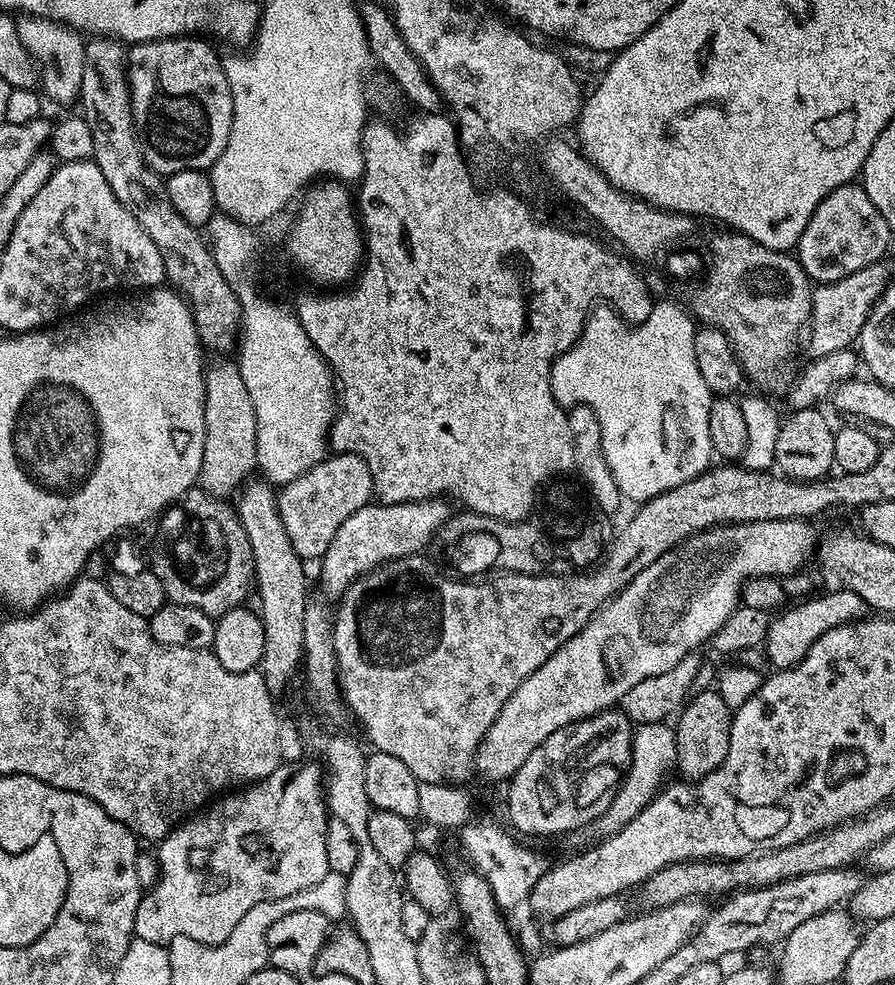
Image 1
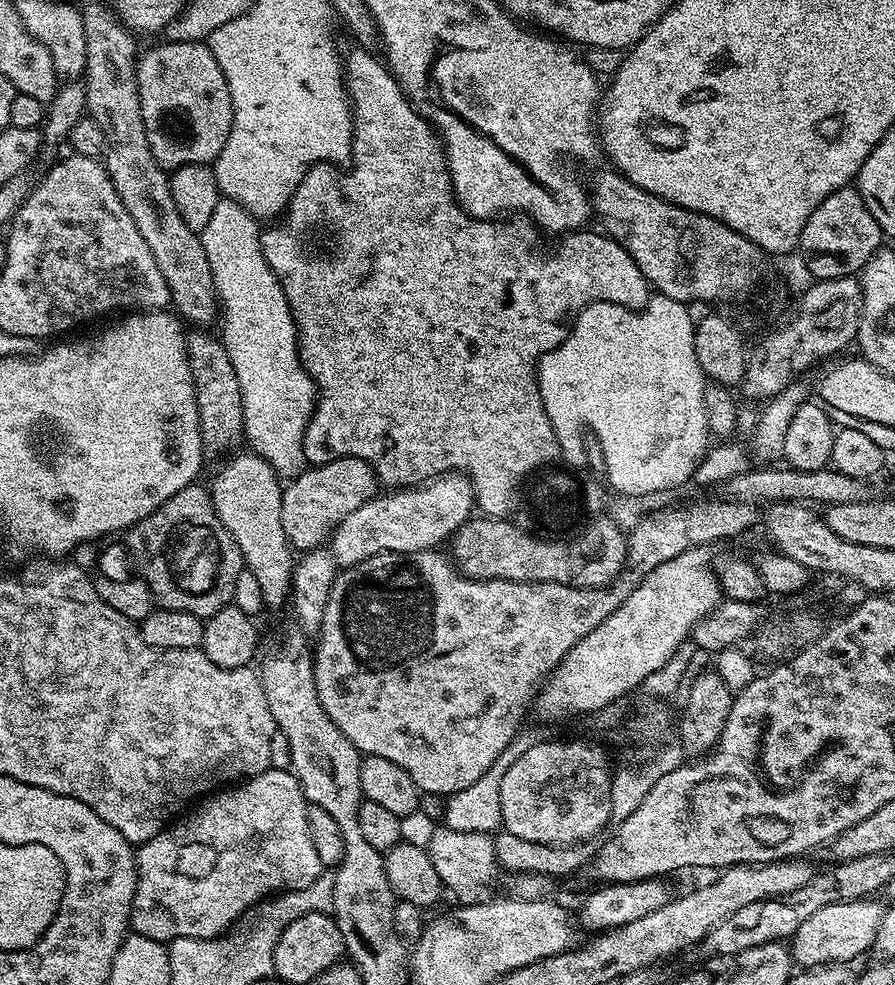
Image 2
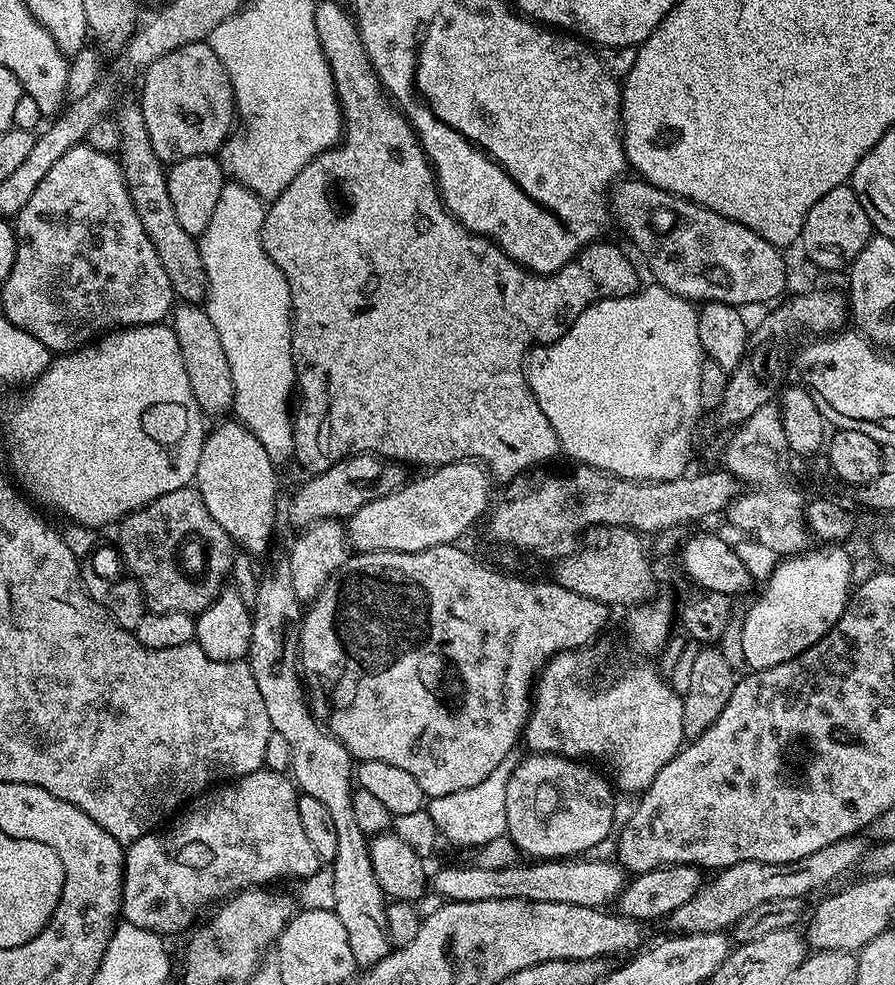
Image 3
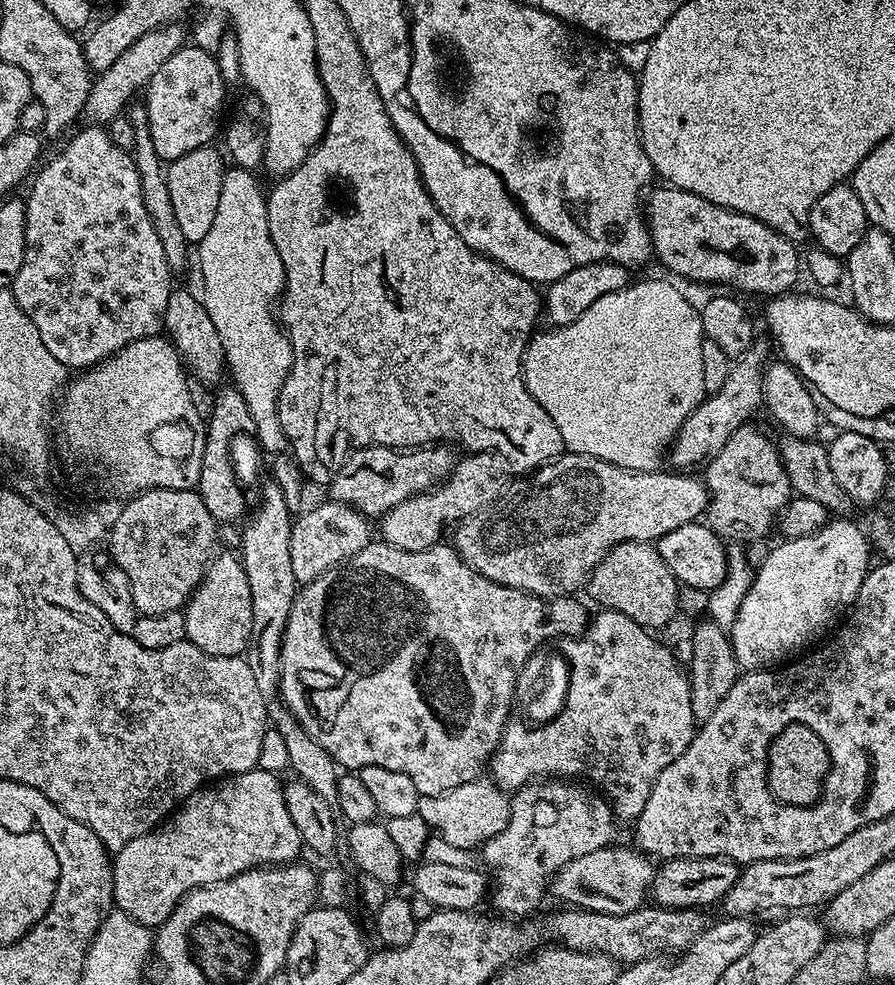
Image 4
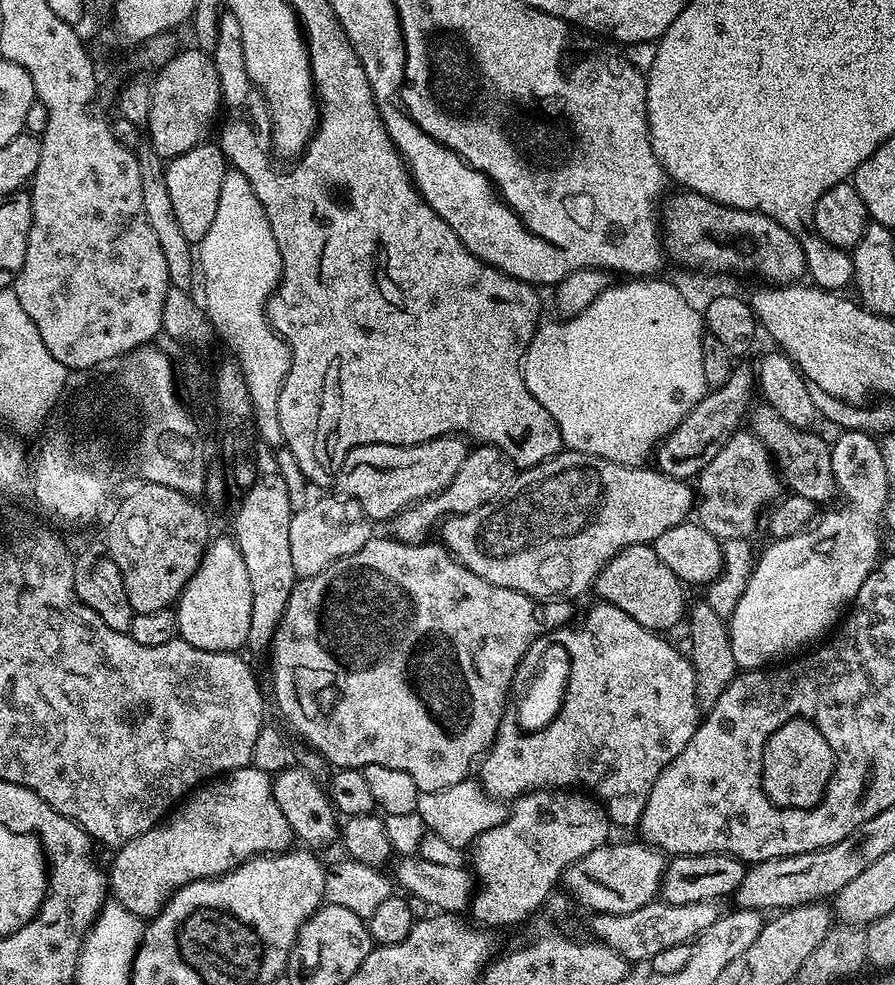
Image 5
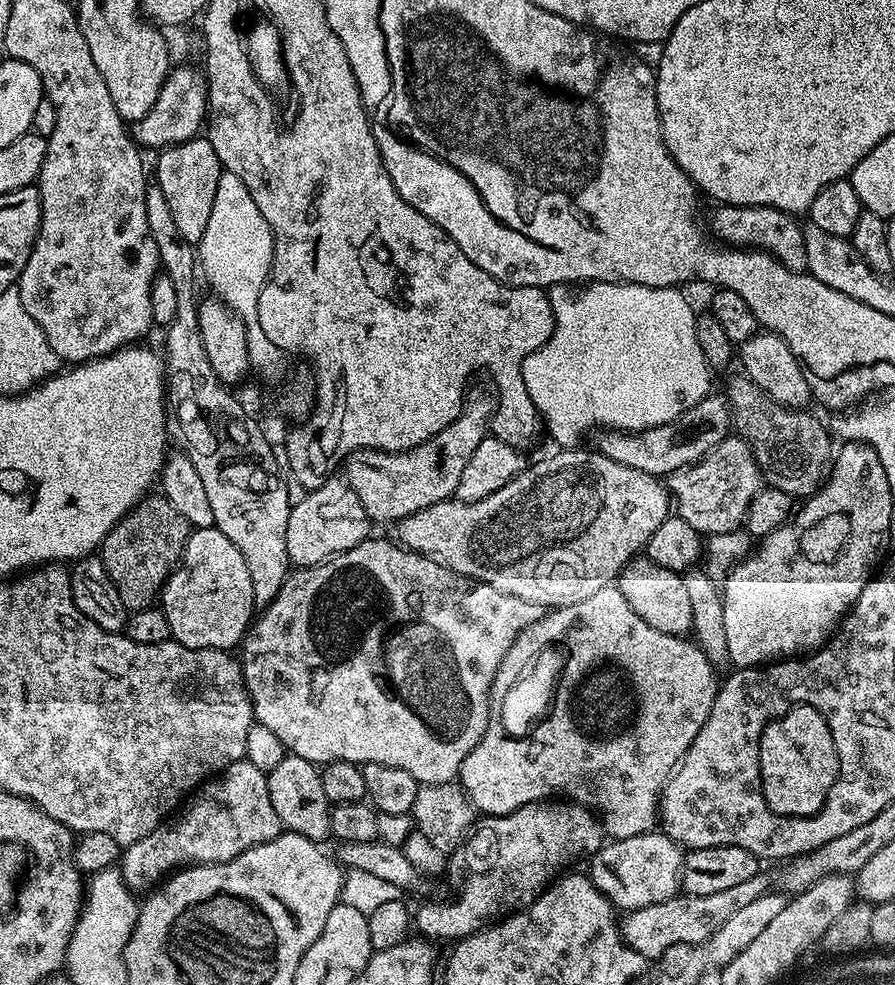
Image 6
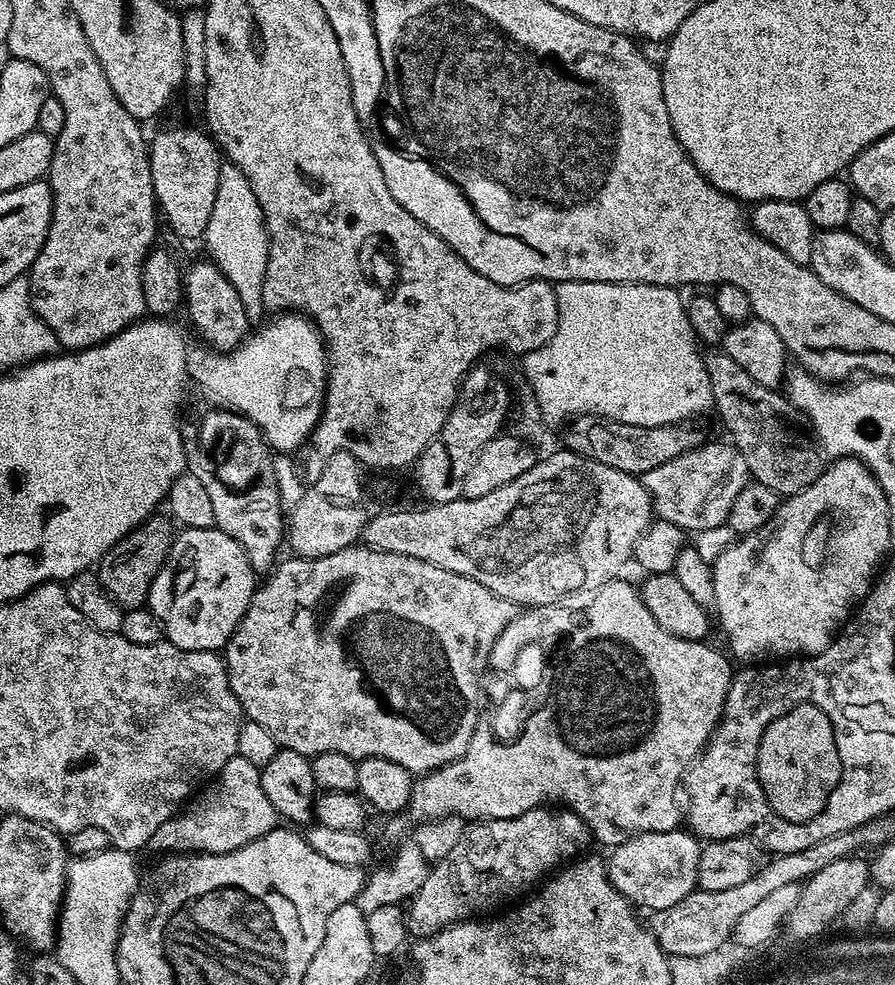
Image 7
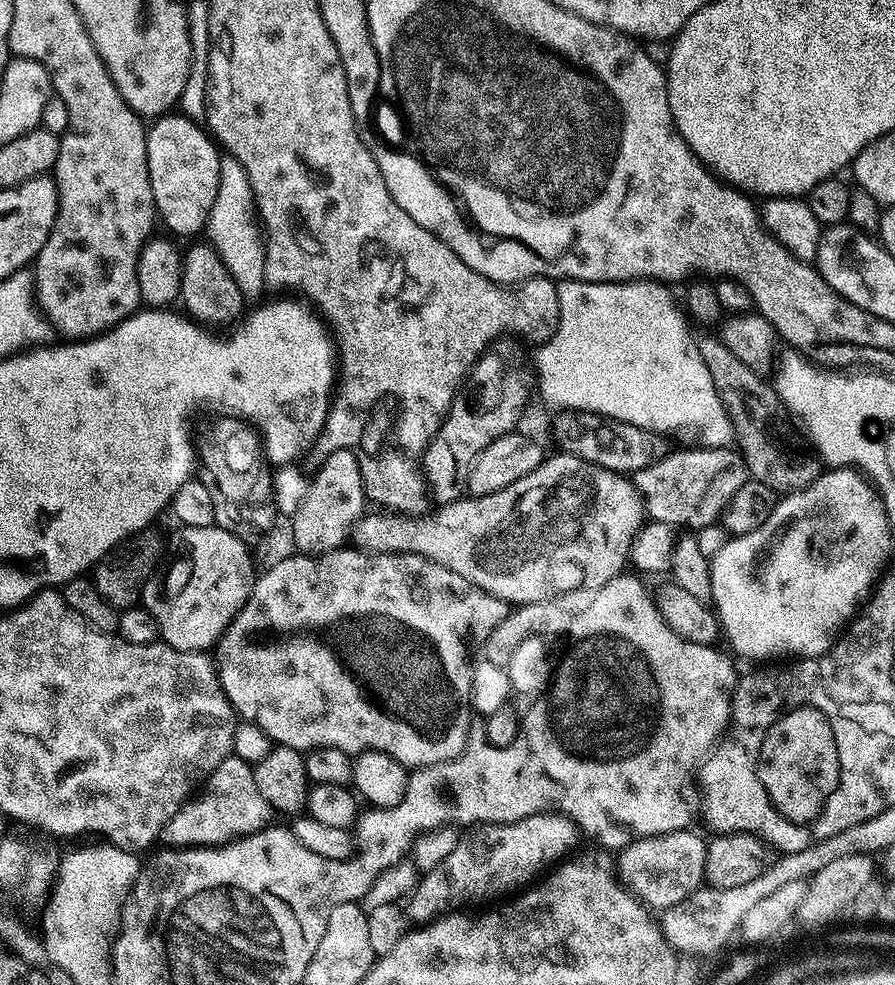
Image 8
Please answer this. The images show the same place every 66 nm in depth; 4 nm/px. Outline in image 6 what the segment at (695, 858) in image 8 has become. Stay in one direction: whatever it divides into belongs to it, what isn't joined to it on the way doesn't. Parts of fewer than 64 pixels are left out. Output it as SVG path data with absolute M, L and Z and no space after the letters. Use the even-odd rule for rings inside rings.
M663 831L643 832L634 838L605 843L600 851L591 857L590 879L594 887L617 909L631 910L654 906L677 895L684 858L685 853L680 845L665 836Z

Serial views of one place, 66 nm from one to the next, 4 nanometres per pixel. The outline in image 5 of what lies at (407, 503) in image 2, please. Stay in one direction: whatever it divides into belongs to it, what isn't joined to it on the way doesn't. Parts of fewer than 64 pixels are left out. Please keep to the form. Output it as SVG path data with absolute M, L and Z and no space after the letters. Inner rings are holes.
M476 446L468 453L468 457L462 462L458 474L454 474L454 482L446 486L436 496L429 500L421 500L419 504L405 508L402 513L404 520L404 533L402 539L405 544L422 544L429 539L428 530L435 524L449 516L457 516L463 512L478 510L486 502L496 499L504 493L514 476L514 465L508 458L508 454L498 446Z

